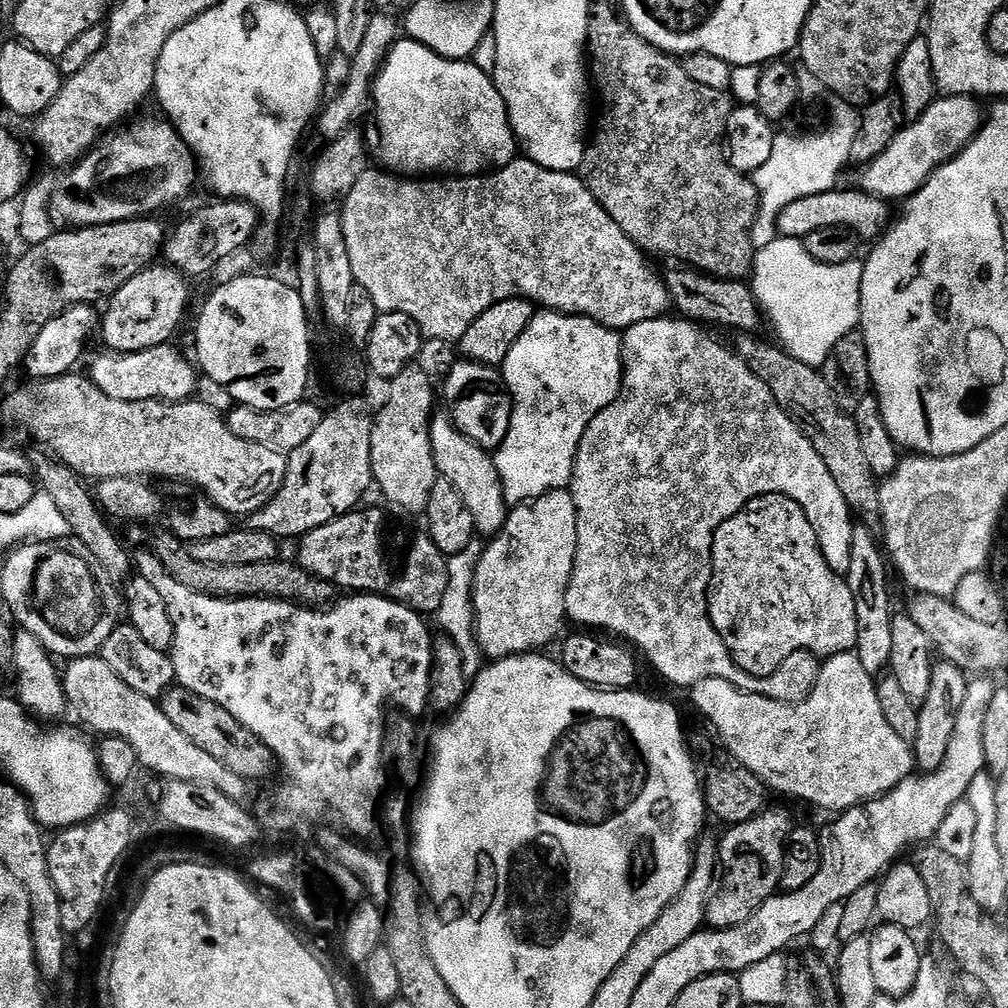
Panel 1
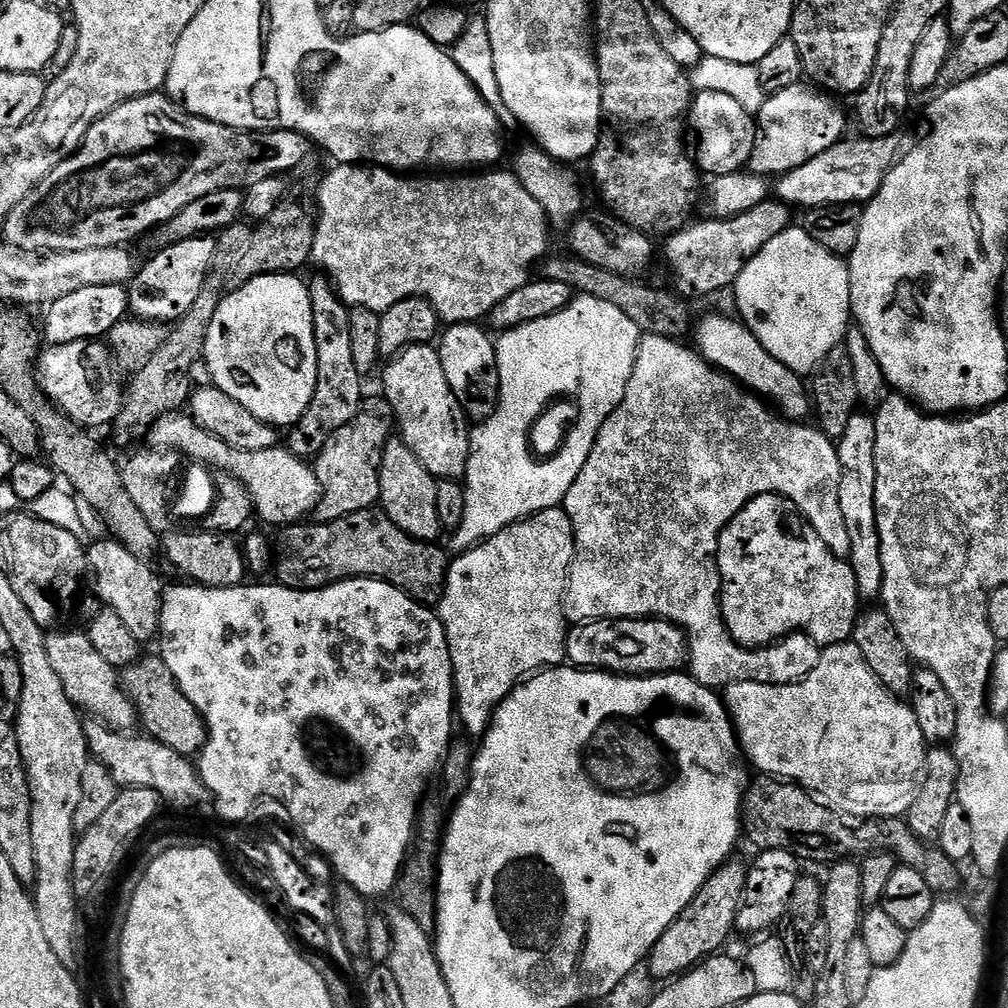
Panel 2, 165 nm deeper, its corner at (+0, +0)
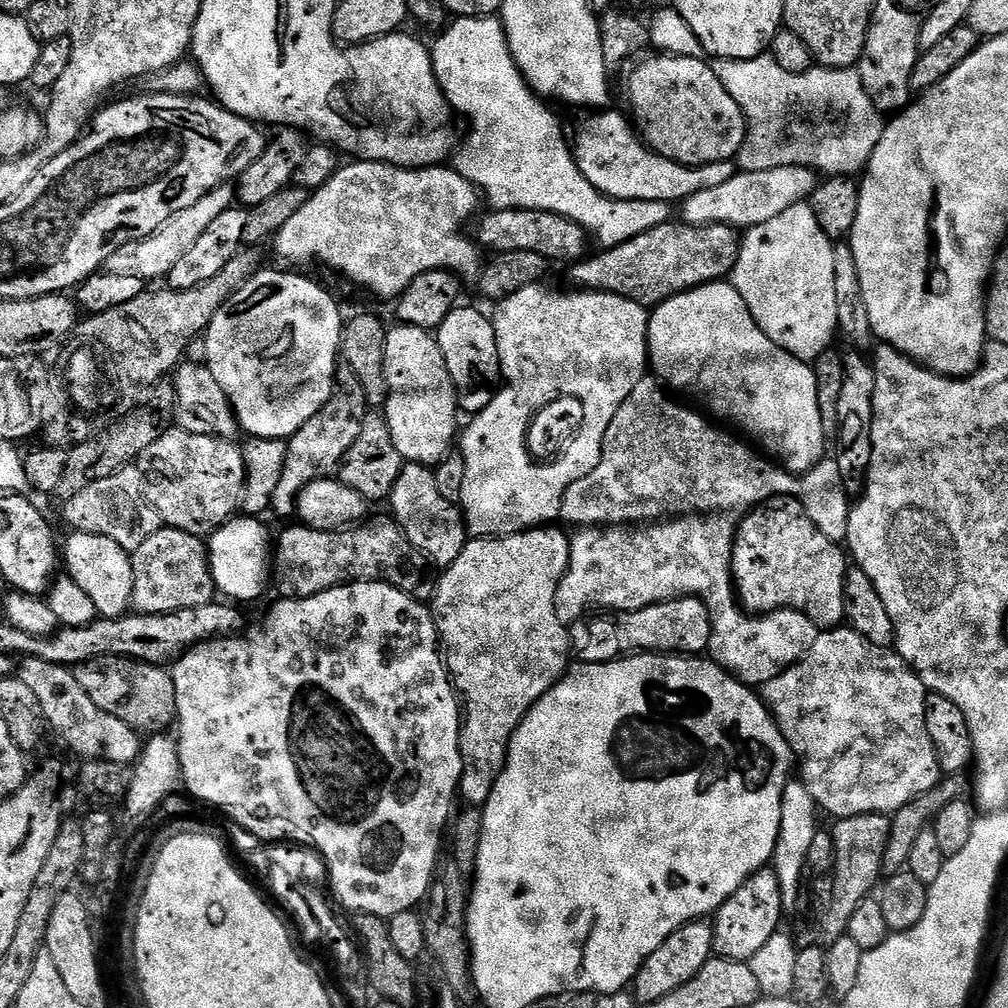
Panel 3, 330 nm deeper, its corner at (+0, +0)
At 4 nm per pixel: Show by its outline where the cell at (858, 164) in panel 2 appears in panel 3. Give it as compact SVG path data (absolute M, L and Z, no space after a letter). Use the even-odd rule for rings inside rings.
M784 166L757 172L737 171L736 176L722 186L701 190L685 200L682 204L682 220L685 224L725 224L737 230L762 226L762 222L778 218L778 214L790 210L790 206L805 203L811 197L817 183L817 173L811 168L800 166Z

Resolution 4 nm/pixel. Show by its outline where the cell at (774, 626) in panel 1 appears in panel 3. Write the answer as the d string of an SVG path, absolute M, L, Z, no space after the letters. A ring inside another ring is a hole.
M776 496L745 516L732 547L732 575L738 599L745 612L767 614L793 608L805 620L816 623L817 629L831 630L845 623L846 582L850 560L845 549L832 537L822 534L808 516L808 511L793 496Z

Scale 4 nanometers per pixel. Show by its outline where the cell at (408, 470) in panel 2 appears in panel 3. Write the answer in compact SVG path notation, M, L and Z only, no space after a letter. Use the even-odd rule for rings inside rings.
M405 463L403 470L398 474L398 482L394 482L391 504L391 515L397 526L437 569L450 567L454 558L458 558L458 554L462 554L462 550L468 545L470 533L464 522L464 513L457 505L442 498L438 490L436 473L429 465Z

